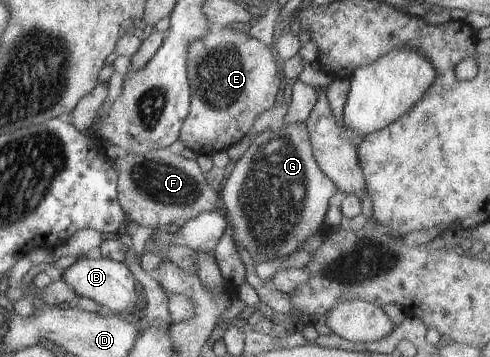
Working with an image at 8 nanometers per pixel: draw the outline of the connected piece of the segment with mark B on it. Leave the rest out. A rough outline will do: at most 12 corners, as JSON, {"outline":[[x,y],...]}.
{"outline":[[110,256],[78,258],[61,279],[79,297],[132,317],[132,273]]}

